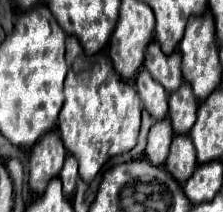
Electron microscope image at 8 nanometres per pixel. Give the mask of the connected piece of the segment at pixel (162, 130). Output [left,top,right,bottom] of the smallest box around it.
[146,117,174,165]

